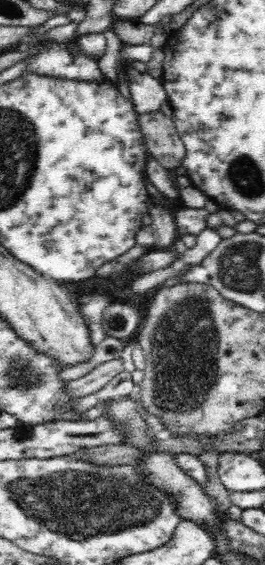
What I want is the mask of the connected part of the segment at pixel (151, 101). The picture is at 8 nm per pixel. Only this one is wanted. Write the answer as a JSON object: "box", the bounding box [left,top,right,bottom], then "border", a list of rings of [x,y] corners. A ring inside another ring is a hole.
{"box":[122,63,168,115],"border":[[[132,63],[122,66],[130,76],[129,91],[131,101],[139,115],[167,111],[168,95],[160,80],[154,79],[147,72],[140,73]]]}

